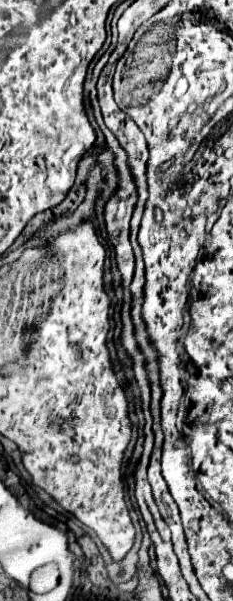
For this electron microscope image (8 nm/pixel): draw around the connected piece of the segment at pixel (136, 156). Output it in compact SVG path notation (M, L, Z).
M104 71L100 75L100 81L98 81L98 101L100 101L100 107L102 107L102 115L104 115L104 123L108 125L108 129L118 137L120 145L128 151L128 161L130 161L130 167L132 167L132 173L134 173L134 179L136 179L136 185L138 185L138 203L136 203L136 209L134 209L134 217L132 217L132 231L130 231L130 241L136 249L136 253L142 255L142 249L136 241L138 237L138 225L142 221L142 213L144 213L144 207L146 207L146 201L148 201L148 181L146 181L146 161L148 161L148 145L146 145L146 139L142 135L142 131L138 129L138 125L116 105L114 97L112 97L112 81L110 81L110 75Z

